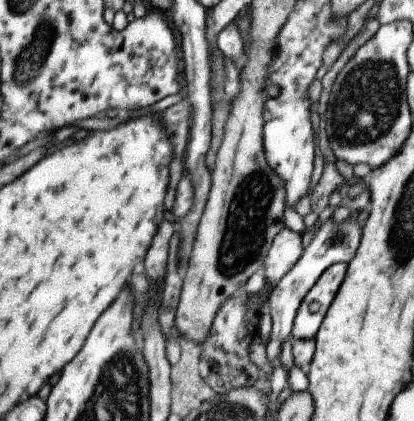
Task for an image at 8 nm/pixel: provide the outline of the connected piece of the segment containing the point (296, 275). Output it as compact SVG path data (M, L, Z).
M350 219L344 220L342 223L336 223L336 228L330 236L326 240L311 240L302 251L300 258L294 263L294 266L282 276L276 286L269 292L266 306L268 306L271 318L271 329L265 344L265 357L271 365L278 361L280 344L291 335L293 318L309 288L312 288L312 285L318 280L325 268L334 263L346 264L354 258L361 237L361 224Z

